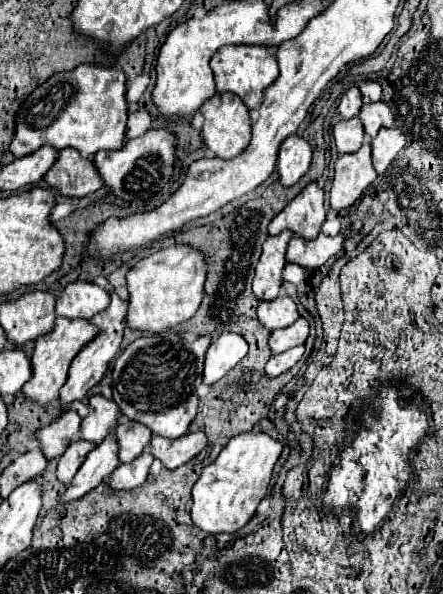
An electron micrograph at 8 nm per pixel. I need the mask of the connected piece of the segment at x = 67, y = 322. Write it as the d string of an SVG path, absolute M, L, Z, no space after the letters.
M58 317L54 331L36 339L36 349L34 349L34 355L32 355L34 375L24 385L24 389L22 389L24 395L34 399L34 401L38 401L40 405L48 405L50 401L56 401L60 387L68 379L68 367L70 367L72 359L76 357L76 353L84 345L88 345L96 337L96 333L100 333L100 329L96 325L92 325L90 321L86 321L86 319L64 319L64 317Z

